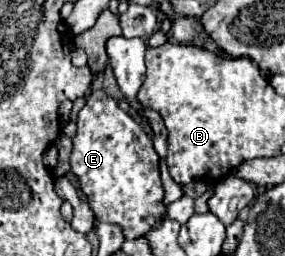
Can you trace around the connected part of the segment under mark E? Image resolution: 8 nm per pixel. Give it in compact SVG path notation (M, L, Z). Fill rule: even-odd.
M102 89L90 93L90 97L86 99L86 105L78 113L76 125L78 125L78 133L72 139L74 147L70 155L70 167L80 181L82 193L88 197L88 205L94 211L96 221L106 221L122 227L122 233L126 239L142 237L146 231L154 227L158 219L164 219L168 211L168 205L164 203L164 189L162 189L162 179L158 169L158 153L152 147L150 137Z

